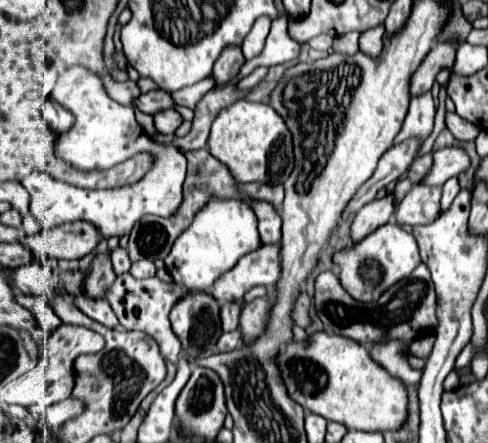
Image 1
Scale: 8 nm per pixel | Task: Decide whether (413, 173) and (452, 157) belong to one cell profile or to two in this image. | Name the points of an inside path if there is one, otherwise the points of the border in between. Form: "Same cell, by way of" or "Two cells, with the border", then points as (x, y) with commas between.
Two cells, with the border (417, 184), (418, 182), (420, 182), (420, 180), (422, 180), (422, 178), (424, 178), (424, 176), (426, 176), (428, 170), (432, 167), (433, 153)

